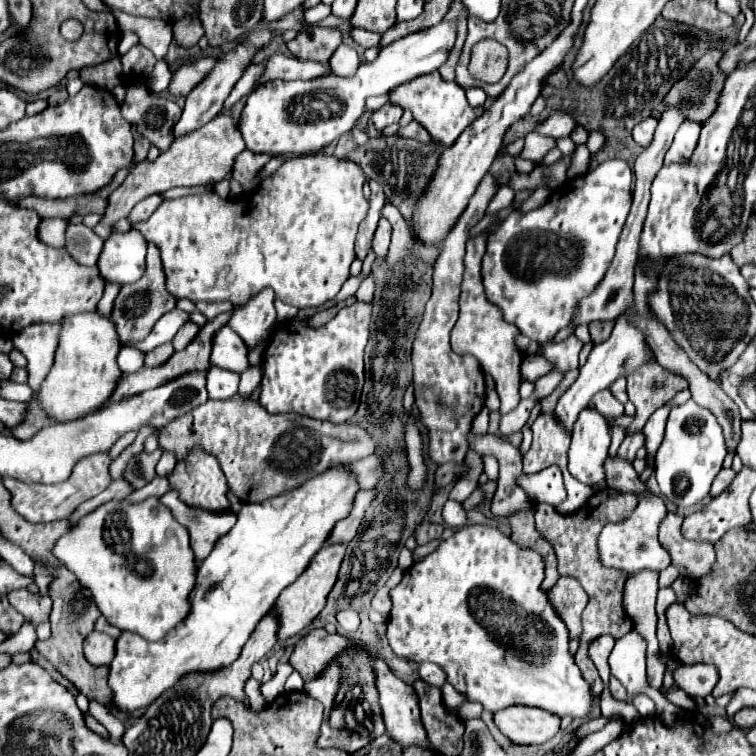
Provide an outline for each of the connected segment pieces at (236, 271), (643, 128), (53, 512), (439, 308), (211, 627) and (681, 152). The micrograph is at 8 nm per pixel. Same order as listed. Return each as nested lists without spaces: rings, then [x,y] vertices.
[[[312,153],[312,155],[290,155],[286,157],[284,165],[274,171],[272,175],[268,175],[260,187],[256,189],[256,203],[252,203],[250,197],[236,197],[236,199],[220,199],[216,193],[200,193],[200,195],[186,195],[180,199],[168,199],[162,201],[158,205],[158,209],[150,215],[150,219],[142,225],[136,225],[136,229],[144,235],[146,241],[154,241],[162,253],[162,263],[164,263],[164,273],[166,273],[166,287],[168,291],[182,299],[188,297],[190,301],[230,301],[234,305],[244,305],[250,301],[252,295],[256,295],[262,287],[272,287],[276,291],[276,297],[292,307],[304,309],[304,307],[320,307],[326,301],[332,301],[340,287],[344,285],[344,281],[350,277],[350,263],[354,261],[354,239],[356,239],[356,231],[360,221],[366,217],[368,205],[366,205],[366,197],[362,193],[362,185],[364,185],[366,177],[362,173],[362,167],[350,159],[336,159],[332,155],[324,155],[324,153]]]
[[[644,119],[642,123],[638,123],[634,127],[634,139],[642,145],[642,147],[648,147],[650,145],[650,139],[654,137],[654,127],[656,127],[656,119]]]
[[[94,453],[94,455],[86,455],[86,459],[80,459],[74,469],[70,479],[58,483],[58,485],[26,485],[18,479],[2,479],[4,487],[8,487],[10,495],[12,495],[12,507],[30,523],[50,523],[50,521],[58,521],[58,519],[66,519],[80,503],[84,503],[86,499],[98,495],[100,491],[104,491],[110,485],[110,475],[108,475],[108,467],[110,467],[112,459],[108,453]]]
[[[488,173],[472,195],[468,207],[454,223],[452,231],[448,231],[442,253],[434,263],[434,285],[432,297],[426,303],[424,319],[416,331],[414,347],[412,347],[412,365],[414,365],[414,397],[420,409],[420,421],[430,431],[430,459],[438,465],[442,463],[462,463],[468,445],[466,435],[470,431],[472,419],[484,407],[486,385],[480,363],[468,355],[456,355],[450,349],[450,331],[458,319],[458,297],[464,273],[464,253],[470,229],[484,217],[486,207],[494,193],[498,191],[498,179]]]
[[[338,463],[292,491],[286,491],[262,503],[246,503],[236,513],[238,517],[236,525],[216,541],[212,553],[202,561],[198,569],[196,587],[190,595],[192,613],[172,631],[168,631],[166,639],[152,643],[126,631],[116,641],[116,657],[110,663],[110,677],[108,677],[108,685],[114,691],[114,705],[118,705],[118,709],[122,711],[148,707],[154,699],[158,699],[158,695],[162,695],[162,691],[170,689],[182,675],[192,671],[214,671],[238,659],[254,627],[274,607],[282,589],[286,589],[300,577],[300,573],[308,567],[312,557],[328,541],[328,535],[334,529],[334,525],[340,519],[344,519],[344,515],[350,515],[356,493],[358,493],[356,475],[350,471],[350,465]]]
[[[682,123],[682,127],[676,131],[674,141],[666,153],[664,165],[674,165],[674,163],[688,163],[690,155],[694,153],[694,147],[698,145],[698,123]]]

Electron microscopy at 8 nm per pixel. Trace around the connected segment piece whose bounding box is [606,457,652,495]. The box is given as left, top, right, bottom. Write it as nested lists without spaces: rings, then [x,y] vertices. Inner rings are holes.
[[[614,457],[614,459],[606,459],[606,481],[608,481],[608,487],[610,489],[616,489],[616,491],[624,491],[624,493],[634,493],[634,495],[640,495],[642,491],[646,493],[652,493],[646,483],[642,483],[634,471],[634,467],[620,459],[620,457]]]

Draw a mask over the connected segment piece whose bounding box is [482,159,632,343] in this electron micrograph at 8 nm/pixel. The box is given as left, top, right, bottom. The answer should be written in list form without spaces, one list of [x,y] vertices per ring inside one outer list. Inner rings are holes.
[[[606,161],[594,171],[556,187],[542,207],[528,213],[510,213],[488,235],[486,253],[482,259],[484,293],[486,299],[502,311],[506,323],[516,325],[522,335],[538,343],[550,341],[562,327],[570,323],[578,301],[594,291],[612,263],[618,237],[632,205],[630,183],[632,171],[626,161]]]

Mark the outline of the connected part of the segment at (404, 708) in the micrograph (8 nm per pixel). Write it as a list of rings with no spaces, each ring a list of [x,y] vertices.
[[[382,659],[374,661],[374,673],[376,673],[376,685],[378,685],[378,693],[380,693],[380,705],[382,705],[382,715],[384,715],[384,723],[386,723],[386,731],[388,735],[396,741],[402,743],[402,747],[426,747],[430,751],[434,751],[426,739],[426,731],[422,727],[420,721],[420,707],[418,707],[418,695],[412,689],[412,685],[406,685],[404,681],[400,681]]]

